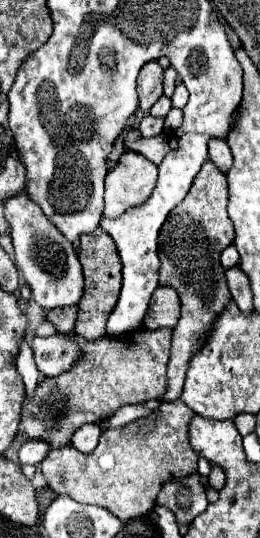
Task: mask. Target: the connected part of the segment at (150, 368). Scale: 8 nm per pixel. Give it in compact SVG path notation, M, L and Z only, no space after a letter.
M136 330L126 336L118 338L104 338L96 342L82 340L74 334L74 340L78 342L82 350L80 362L56 378L46 378L42 386L36 388L34 400L22 406L22 424L20 434L26 434L28 438L44 438L52 444L52 448L62 448L70 442L70 436L84 424L100 424L108 416L112 416L122 404L138 404L144 400L160 400L168 390L168 378L166 378L166 366L170 356L170 338L172 330Z

